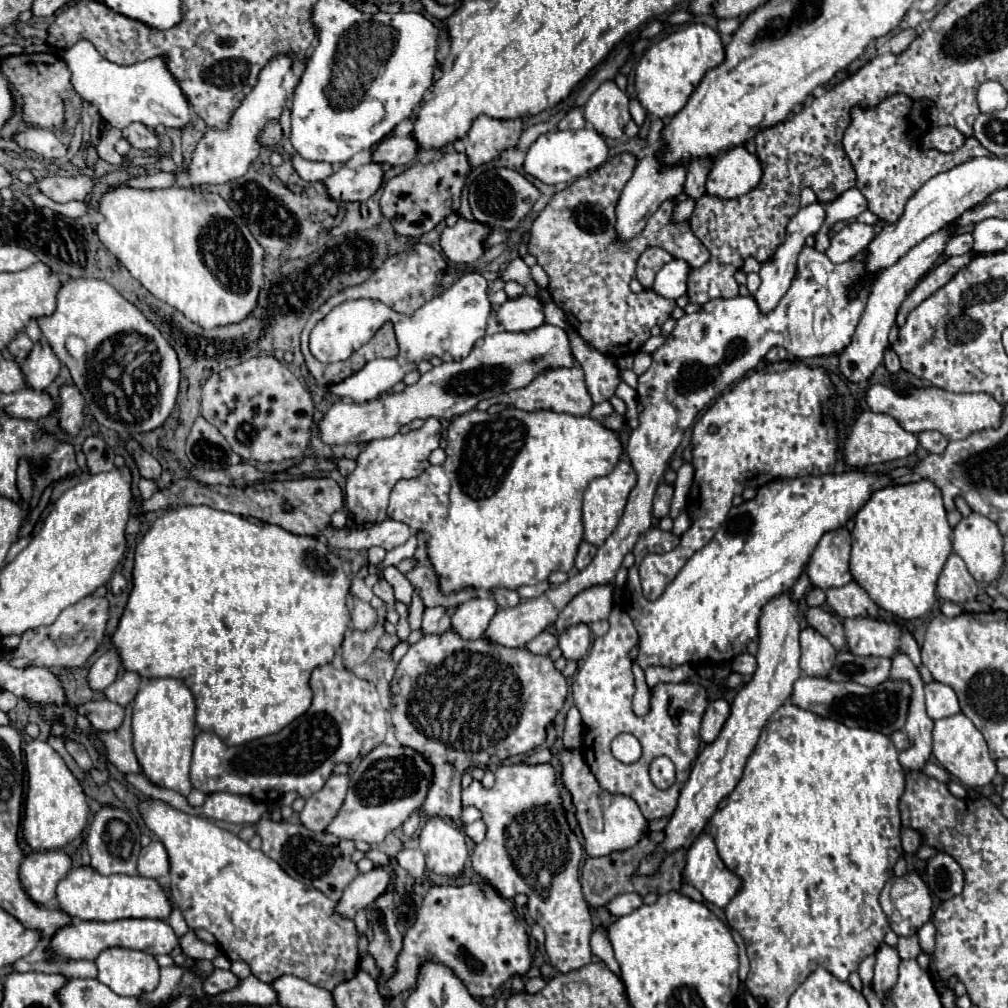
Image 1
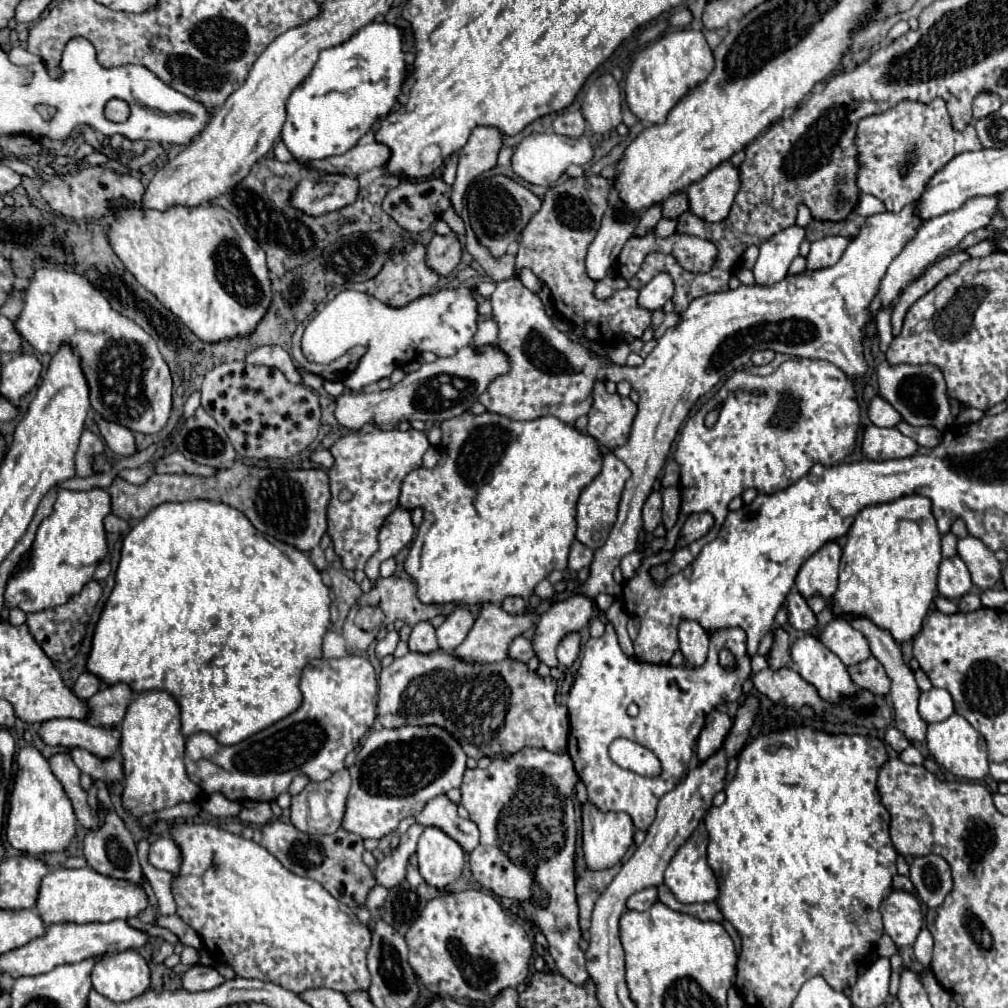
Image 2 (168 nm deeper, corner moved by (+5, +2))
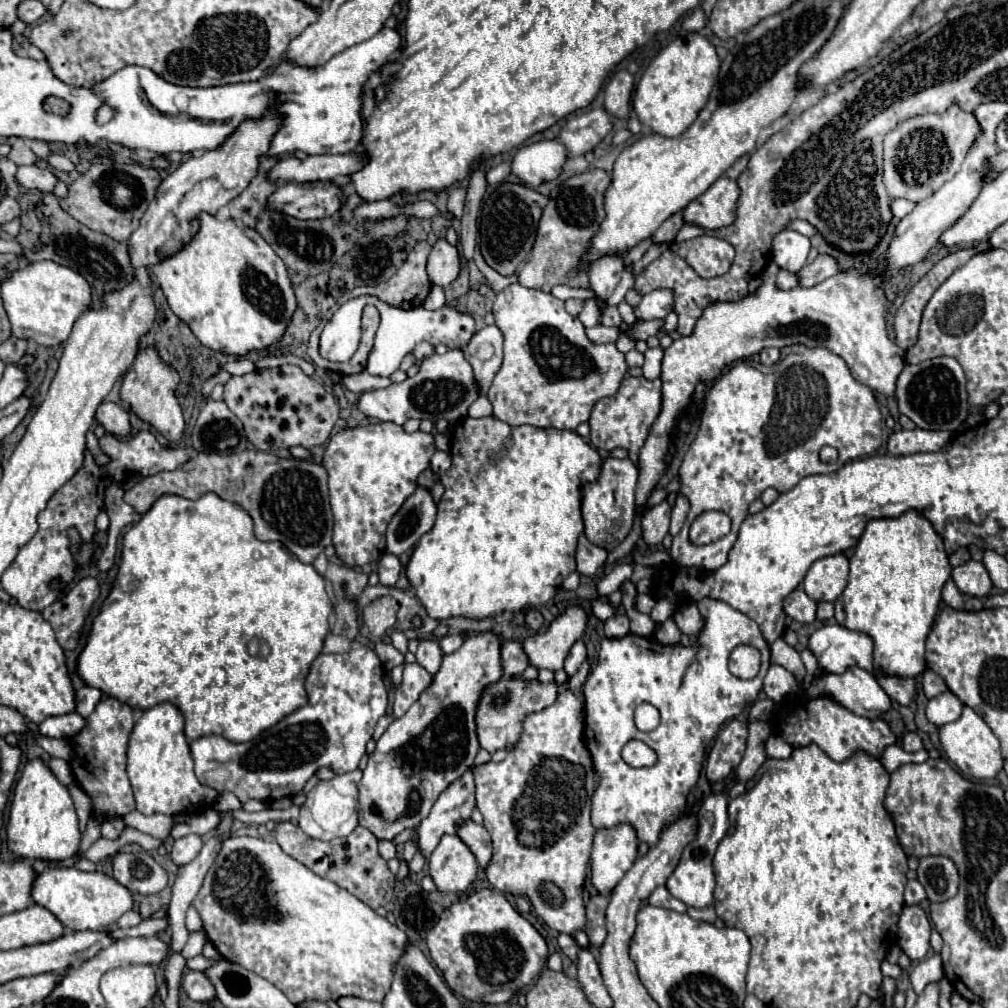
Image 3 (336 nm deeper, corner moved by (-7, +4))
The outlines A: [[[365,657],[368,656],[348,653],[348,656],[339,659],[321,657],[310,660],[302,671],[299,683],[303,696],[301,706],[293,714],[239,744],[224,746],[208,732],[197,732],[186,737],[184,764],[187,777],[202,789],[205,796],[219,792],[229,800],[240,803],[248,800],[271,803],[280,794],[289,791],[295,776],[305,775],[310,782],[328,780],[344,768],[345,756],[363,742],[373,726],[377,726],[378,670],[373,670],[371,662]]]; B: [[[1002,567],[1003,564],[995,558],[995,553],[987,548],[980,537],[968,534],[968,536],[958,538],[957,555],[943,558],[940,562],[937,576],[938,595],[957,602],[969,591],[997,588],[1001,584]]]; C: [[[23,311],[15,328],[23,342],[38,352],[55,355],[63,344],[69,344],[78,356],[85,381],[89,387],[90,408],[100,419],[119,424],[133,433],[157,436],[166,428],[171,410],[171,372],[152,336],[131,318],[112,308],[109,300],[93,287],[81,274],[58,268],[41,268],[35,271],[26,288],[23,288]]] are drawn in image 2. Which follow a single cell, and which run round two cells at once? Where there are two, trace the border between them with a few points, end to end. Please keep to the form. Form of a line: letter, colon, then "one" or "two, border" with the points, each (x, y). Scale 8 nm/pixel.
A: one
B: two, border (957, 555), (966, 566), (970, 580), (975, 588)
C: one

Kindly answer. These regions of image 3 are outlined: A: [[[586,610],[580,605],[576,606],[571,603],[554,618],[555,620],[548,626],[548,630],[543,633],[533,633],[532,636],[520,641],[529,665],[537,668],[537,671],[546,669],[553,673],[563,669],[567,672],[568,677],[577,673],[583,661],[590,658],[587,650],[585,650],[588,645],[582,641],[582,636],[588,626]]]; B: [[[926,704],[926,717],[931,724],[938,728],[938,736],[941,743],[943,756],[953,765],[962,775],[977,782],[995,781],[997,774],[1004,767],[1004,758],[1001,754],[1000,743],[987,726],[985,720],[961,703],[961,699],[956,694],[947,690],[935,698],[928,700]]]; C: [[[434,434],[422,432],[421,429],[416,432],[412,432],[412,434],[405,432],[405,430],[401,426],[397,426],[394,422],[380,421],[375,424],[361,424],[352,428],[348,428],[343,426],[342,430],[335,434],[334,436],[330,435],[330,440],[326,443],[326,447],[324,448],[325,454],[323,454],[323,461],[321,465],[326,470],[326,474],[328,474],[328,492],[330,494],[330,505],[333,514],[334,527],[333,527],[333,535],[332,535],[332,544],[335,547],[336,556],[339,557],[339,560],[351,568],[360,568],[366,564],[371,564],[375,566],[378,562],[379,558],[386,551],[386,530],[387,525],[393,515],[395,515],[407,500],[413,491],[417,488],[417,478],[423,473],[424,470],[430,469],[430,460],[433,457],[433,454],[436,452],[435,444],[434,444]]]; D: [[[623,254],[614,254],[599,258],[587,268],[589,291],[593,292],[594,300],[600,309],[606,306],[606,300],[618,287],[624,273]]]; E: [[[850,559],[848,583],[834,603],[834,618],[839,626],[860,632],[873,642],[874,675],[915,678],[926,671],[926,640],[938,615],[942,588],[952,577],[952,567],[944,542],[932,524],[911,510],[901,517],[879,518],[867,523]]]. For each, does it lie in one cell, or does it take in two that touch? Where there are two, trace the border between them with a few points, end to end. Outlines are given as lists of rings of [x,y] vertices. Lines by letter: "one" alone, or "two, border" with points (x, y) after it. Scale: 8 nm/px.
A: two, border (581, 639), (579, 638), (570, 647), (564, 657), (562, 668)
B: two, border (964, 706), (956, 719), (939, 727)
C: one
D: one
E: one

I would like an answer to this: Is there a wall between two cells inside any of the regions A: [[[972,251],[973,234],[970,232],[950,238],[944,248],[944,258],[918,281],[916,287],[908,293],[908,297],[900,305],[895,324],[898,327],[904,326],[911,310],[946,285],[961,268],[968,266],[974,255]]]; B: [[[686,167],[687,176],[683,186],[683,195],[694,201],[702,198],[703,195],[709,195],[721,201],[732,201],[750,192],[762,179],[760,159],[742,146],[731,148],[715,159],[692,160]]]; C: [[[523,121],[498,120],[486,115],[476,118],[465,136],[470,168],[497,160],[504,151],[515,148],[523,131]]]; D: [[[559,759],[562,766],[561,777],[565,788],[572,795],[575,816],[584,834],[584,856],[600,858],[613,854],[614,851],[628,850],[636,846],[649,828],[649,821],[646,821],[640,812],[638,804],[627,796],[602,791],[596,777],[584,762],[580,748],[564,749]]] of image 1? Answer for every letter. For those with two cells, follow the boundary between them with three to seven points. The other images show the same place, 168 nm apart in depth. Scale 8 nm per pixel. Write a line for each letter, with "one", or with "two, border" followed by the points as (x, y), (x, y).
A: two, border (971, 252), (957, 255), (944, 258)
B: two, border (713, 159), (705, 179), (704, 187), (706, 194)
C: one
D: one

